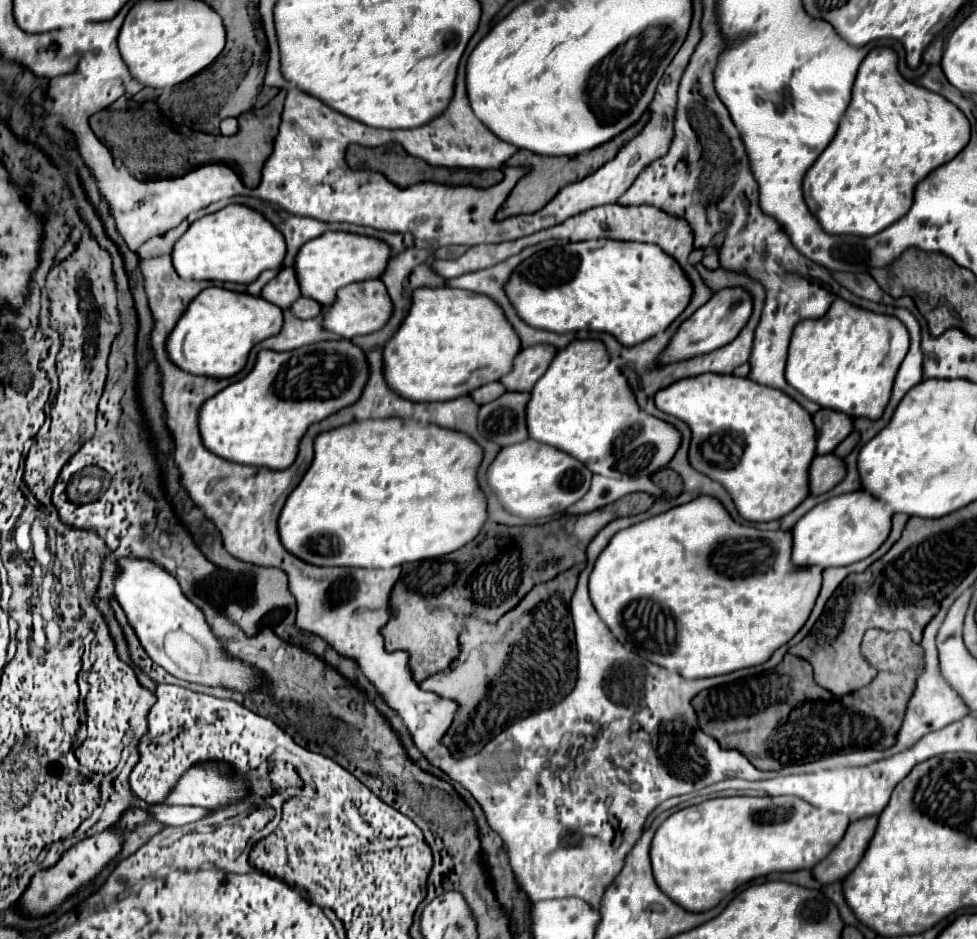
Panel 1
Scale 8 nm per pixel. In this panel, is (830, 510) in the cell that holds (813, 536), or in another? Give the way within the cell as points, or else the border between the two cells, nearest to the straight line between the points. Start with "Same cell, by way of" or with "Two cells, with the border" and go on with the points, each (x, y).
Same cell, by way of (819, 535)

